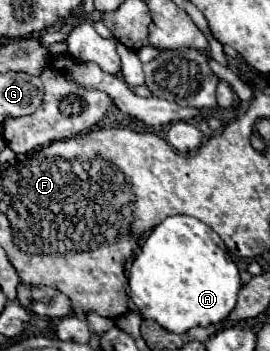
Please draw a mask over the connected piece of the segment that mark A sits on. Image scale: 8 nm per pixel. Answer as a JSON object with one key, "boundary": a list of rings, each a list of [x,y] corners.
{"boundary":[[[173,215],[159,223],[147,237],[129,271],[129,287],[131,301],[135,303],[143,319],[153,319],[171,333],[185,333],[193,327],[207,327],[211,323],[223,321],[237,303],[241,281],[239,269],[233,263],[225,243],[211,227],[189,215]]]}

